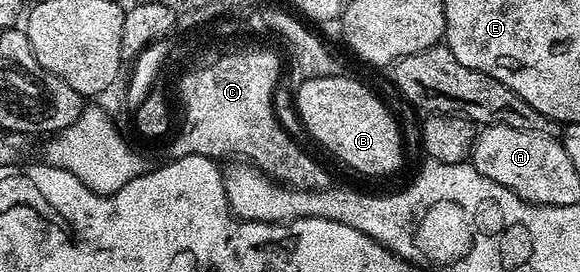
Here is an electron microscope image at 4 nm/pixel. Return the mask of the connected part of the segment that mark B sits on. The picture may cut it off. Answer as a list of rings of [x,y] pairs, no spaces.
[[[348,73],[332,75],[331,77],[311,77],[310,79],[302,78],[301,84],[295,87],[296,108],[299,118],[301,118],[304,130],[307,132],[308,138],[311,137],[321,147],[326,147],[335,158],[341,163],[346,163],[353,171],[358,171],[361,175],[393,175],[401,167],[401,131],[397,128],[397,123],[393,120],[391,112],[385,108],[385,103],[372,91],[369,87],[364,87],[357,79],[352,79]]]

